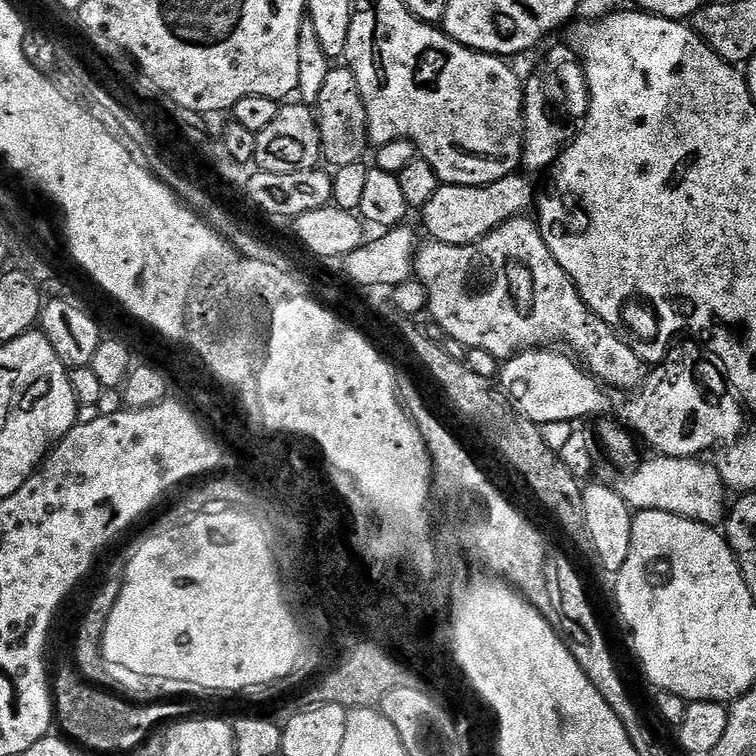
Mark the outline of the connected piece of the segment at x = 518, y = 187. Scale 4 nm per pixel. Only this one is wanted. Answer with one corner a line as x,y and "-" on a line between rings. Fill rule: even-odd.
513,174
482,186
441,184
422,209
424,228
432,235
429,237
437,244
472,244
507,220
527,213
532,204
532,188
523,178
523,175

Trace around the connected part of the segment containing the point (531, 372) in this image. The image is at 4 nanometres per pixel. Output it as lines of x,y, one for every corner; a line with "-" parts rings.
548,346
521,350
515,356
507,357
503,361
500,380
508,387
507,395
512,395
520,403
519,411
524,411
524,416
534,424
541,426
566,420
580,422
587,416
600,418
620,412
616,413
619,419
626,422
645,445
648,443
653,453
661,456
700,458
705,455
703,452
711,453
717,446
728,444
745,431
746,412
735,395
727,394
721,400
707,396
686,365
668,363
657,363
653,367
656,369
645,375
644,383
635,389
636,400
629,404
623,404
615,391
602,386
567,351
553,350

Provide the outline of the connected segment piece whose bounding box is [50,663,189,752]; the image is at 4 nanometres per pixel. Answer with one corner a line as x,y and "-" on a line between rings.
71,663
68,664
62,665
57,672
55,669
50,684
54,720
59,731
81,749
89,748
92,752
132,752
163,720
179,722
189,715
184,704
127,704
96,688
100,686
85,680

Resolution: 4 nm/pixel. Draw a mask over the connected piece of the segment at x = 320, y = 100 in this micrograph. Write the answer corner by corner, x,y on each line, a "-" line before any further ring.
347,66
329,67
322,92
318,94
314,105
316,125
320,127
320,155
325,165
337,169
350,166
365,159
364,151
370,148
368,143
368,119
366,106
362,102
362,94
358,90
358,82
352,69

